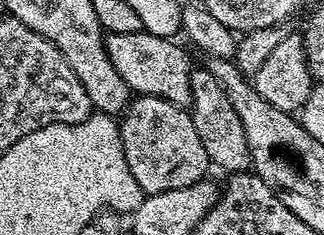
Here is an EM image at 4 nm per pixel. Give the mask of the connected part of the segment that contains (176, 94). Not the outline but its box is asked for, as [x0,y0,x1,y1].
[104,30,194,107]

